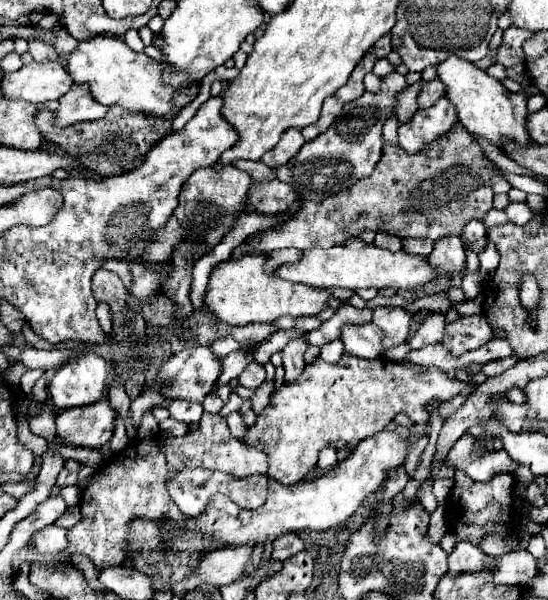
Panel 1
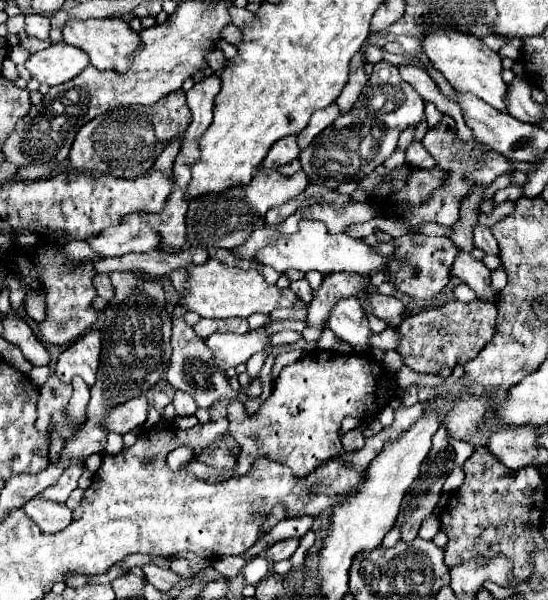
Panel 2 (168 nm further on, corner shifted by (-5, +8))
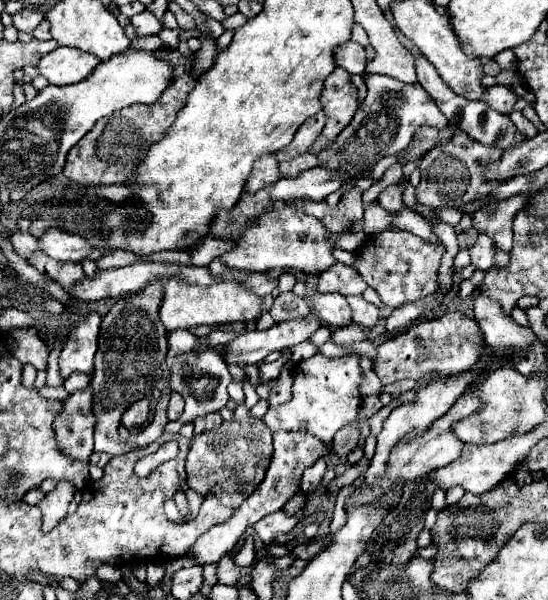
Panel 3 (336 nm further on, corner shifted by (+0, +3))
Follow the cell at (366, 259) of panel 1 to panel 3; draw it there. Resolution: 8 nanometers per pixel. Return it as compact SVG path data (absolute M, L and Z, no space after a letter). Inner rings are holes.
M285 205L281 211L273 209L261 217L261 225L257 229L249 229L237 241L235 249L225 253L221 261L231 269L245 269L245 271L269 271L269 269L299 269L307 275L315 275L327 271L337 263L333 251L337 249L333 235L315 219L293 205Z

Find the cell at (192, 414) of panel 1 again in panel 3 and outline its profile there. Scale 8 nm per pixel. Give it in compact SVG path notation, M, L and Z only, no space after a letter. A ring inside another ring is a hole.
M171 393L171 399L169 399L169 407L167 407L167 417L169 421L177 421L183 413L183 401L181 401L181 395L179 393Z

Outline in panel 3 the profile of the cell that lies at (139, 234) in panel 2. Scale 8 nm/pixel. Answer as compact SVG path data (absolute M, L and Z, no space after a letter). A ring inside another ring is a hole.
M57 227L47 229L45 235L39 239L39 245L41 245L41 249L49 257L53 257L57 261L75 261L75 263L81 263L93 251L91 243L85 237L67 233L67 231L57 229Z

